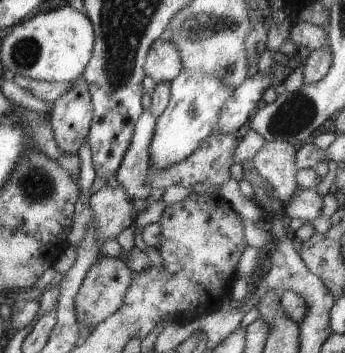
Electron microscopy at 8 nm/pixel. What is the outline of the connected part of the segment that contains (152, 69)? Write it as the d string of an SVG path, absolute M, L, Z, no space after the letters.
M158 38L148 50L144 71L154 81L173 81L183 71L178 48L172 42Z

